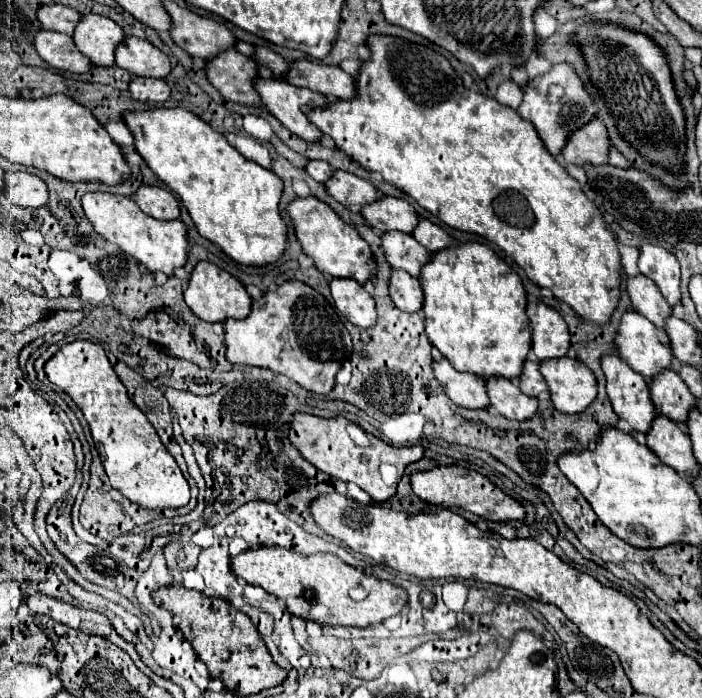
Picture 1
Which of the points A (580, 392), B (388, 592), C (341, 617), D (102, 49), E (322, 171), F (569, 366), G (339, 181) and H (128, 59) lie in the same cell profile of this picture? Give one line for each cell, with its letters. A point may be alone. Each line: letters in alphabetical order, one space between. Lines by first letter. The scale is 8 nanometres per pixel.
A F
B C
D
E
G
H

